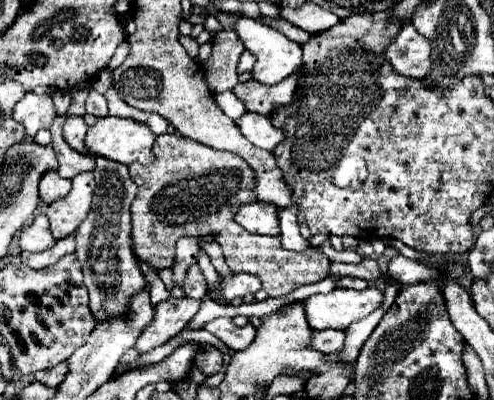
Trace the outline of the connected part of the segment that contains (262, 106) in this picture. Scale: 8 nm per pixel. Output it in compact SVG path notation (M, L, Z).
M295 71L291 77L283 79L275 85L259 85L257 81L247 81L235 85L233 93L243 101L245 109L259 115L271 115L277 107L287 107L293 101L295 85L299 79L299 71Z

